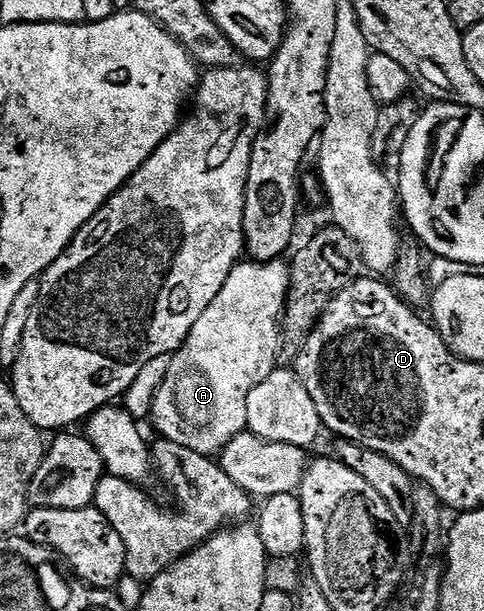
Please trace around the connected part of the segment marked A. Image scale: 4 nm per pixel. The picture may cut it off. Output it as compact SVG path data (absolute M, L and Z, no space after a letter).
M283 258L276 259L273 263L240 261L232 268L230 277L226 277L226 285L222 285L218 297L214 297L214 301L210 301L206 313L202 313L202 317L198 317L194 329L190 329L190 333L186 337L184 344L171 356L168 373L156 394L156 400L152 406L150 423L156 426L156 431L162 438L169 439L169 444L172 447L182 447L185 451L193 451L199 455L216 457L219 456L226 444L235 435L240 435L246 430L248 426L248 422L246 421L246 401L253 389L258 385L262 385L262 381L266 381L266 377L270 377L270 373L277 370L278 363L276 363L276 358L281 358L282 355L282 320L284 317L284 305L288 301L288 291L291 285L292 273L289 264Z

